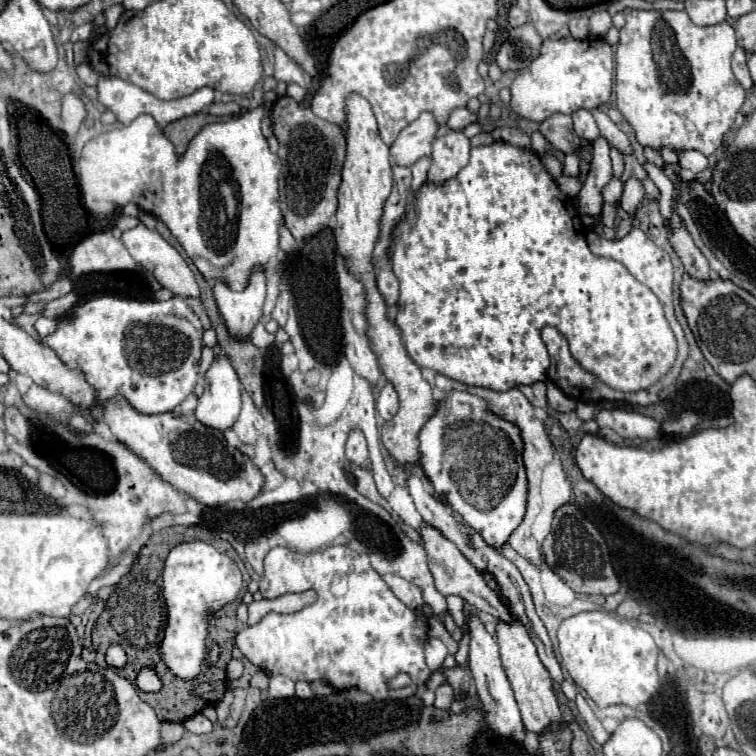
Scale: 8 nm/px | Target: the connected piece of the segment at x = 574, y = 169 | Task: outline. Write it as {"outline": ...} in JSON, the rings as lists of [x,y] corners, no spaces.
{"outline":[[[569,153],[565,155],[563,162],[563,173],[571,177],[577,177],[579,170],[580,156],[578,153]]]}

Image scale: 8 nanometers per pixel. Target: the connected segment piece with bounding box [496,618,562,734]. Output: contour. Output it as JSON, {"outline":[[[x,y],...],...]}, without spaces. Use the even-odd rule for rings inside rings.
{"outline":[[[512,618],[512,622],[498,622],[496,624],[496,640],[500,646],[502,666],[506,670],[506,676],[510,680],[512,690],[514,690],[516,702],[520,706],[524,726],[528,732],[540,734],[550,722],[562,720],[558,698],[554,692],[554,682],[552,682],[546,666],[540,662],[540,658],[536,654],[536,646],[530,640],[526,626],[518,618]]]}

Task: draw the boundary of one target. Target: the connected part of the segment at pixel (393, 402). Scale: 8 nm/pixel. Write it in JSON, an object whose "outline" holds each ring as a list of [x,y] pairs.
{"outline":[[[386,384],[380,390],[380,394],[376,398],[376,410],[382,416],[382,420],[392,420],[394,414],[398,412],[398,396],[396,396],[396,390],[392,388],[392,384]]]}

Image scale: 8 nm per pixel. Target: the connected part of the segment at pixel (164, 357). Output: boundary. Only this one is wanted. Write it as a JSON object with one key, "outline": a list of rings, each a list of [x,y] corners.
{"outline":[[[96,294],[84,304],[78,304],[66,314],[62,314],[54,334],[42,338],[42,344],[48,344],[68,368],[76,368],[86,376],[86,382],[94,388],[98,402],[114,398],[118,394],[124,396],[130,406],[140,414],[162,414],[180,406],[180,402],[194,392],[202,352],[202,332],[204,330],[198,316],[182,298],[170,298],[160,302],[154,298],[154,294],[150,300]]]}

